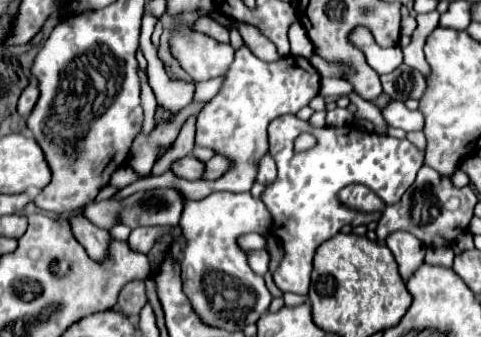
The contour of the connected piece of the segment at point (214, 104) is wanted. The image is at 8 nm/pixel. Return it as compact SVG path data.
M243 45L235 53L235 61L227 71L223 89L205 105L205 109L197 115L197 137L195 143L201 147L215 149L221 155L227 155L233 161L233 167L215 180L188 181L175 176L171 170L166 173L136 181L119 190L114 199L123 199L137 191L156 188L174 188L187 199L203 199L215 191L231 191L243 193L251 191L257 179L259 161L269 153L269 137L267 127L273 119L281 115L295 115L299 109L307 107L313 97L319 95L321 77L317 69L305 57L281 57L279 61L267 63L257 59L247 45Z

